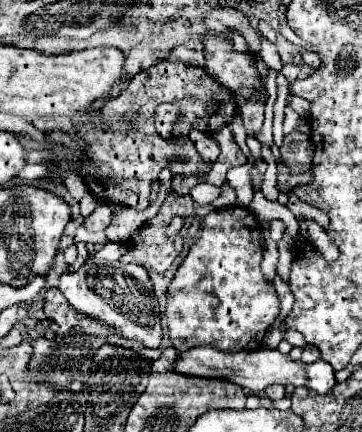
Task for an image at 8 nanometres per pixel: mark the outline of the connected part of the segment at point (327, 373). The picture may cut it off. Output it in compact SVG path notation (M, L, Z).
M317 360L317 388L313 388L313 390L319 392L319 394L327 394L333 386L335 386L335 372L333 372L333 368L327 362Z

